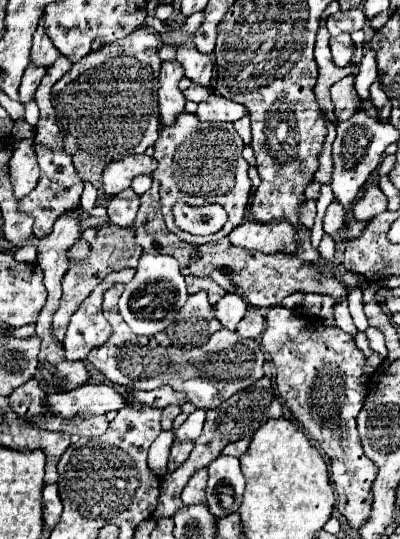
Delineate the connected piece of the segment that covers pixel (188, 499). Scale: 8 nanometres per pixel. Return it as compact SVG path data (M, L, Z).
M200 469L196 475L192 475L192 479L188 481L188 485L186 485L184 491L182 491L184 507L198 505L198 503L204 505L204 489L206 489L206 481L208 481L208 471L206 471L206 469Z

